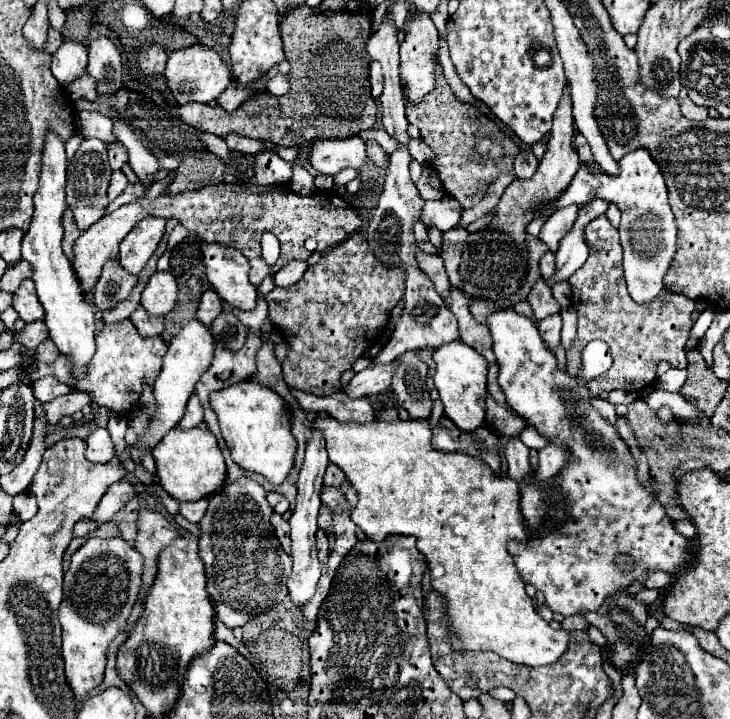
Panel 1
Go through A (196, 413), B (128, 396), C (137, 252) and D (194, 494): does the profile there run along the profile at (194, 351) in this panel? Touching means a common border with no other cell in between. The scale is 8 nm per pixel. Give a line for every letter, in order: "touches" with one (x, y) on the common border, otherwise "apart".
A: touches (184, 409)
B: touches (162, 364)
C: apart
D: touches (162, 437)

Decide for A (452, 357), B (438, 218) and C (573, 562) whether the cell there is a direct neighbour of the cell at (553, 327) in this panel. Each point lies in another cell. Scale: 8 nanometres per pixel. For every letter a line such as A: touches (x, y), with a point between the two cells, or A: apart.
A: apart
B: apart
C: touches (542, 337)

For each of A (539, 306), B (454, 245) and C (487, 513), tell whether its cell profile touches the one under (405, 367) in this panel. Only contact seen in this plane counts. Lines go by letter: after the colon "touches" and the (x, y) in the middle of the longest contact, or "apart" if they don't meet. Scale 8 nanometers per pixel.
A: apart
B: apart
C: touches (419, 418)

